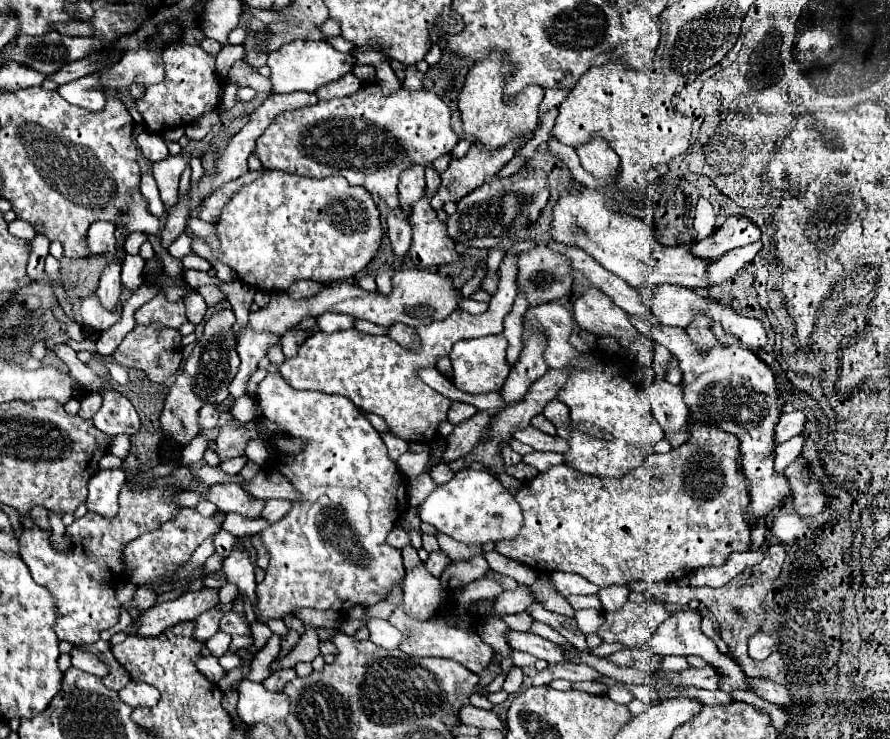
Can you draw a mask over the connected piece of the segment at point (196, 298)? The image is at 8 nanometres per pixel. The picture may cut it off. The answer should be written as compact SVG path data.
M194 291L184 299L186 315L190 322L200 323L206 313L207 305L198 291Z

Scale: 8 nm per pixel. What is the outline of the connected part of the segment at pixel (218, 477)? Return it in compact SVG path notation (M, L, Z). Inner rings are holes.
M200 464L198 470L196 470L196 478L204 484L204 486L212 486L212 484L218 484L218 482L238 482L242 484L242 478L240 476L226 476L220 468L212 468L208 464Z

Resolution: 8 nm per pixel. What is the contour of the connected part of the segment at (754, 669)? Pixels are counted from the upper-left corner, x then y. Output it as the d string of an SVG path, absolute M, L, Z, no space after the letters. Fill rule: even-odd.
M772 544L764 556L764 560L760 564L754 566L754 578L746 578L746 572L740 574L738 578L734 578L734 582L728 582L726 586L720 588L680 588L676 584L670 586L662 586L662 590L658 590L660 586L654 588L654 596L658 600L664 602L674 602L674 604L688 604L692 598L700 600L716 618L718 626L720 626L720 638L728 644L728 656L740 666L740 670L746 676L762 676L762 678L772 678L776 684L786 685L786 662L784 662L784 654L775 652L771 654L767 660L754 661L746 654L746 646L748 646L748 638L750 634L758 632L762 628L762 624L766 622L766 608L764 608L764 598L768 596L768 592L774 590L774 582L780 576L780 568L786 559L786 551L782 544Z

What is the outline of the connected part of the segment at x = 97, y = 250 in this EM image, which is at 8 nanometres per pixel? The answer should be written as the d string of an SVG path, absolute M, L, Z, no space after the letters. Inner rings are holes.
M94 222L86 236L88 254L114 254L116 238L112 222Z

